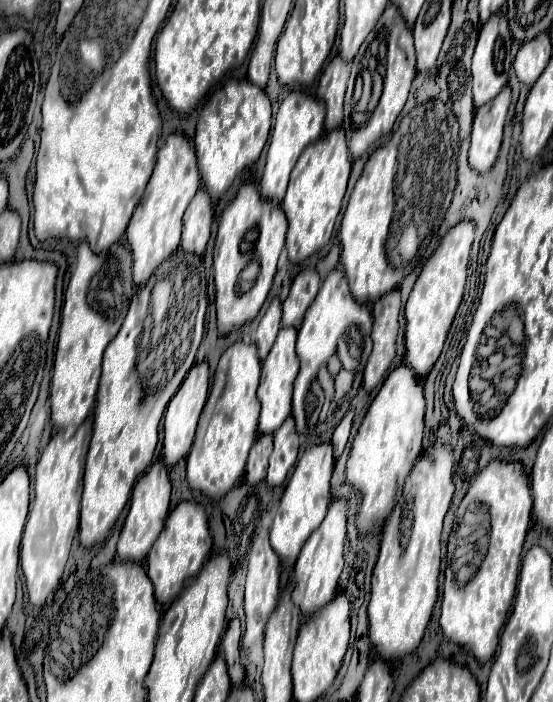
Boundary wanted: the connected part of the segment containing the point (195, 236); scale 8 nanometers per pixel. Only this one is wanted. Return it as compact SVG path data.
M204 188L196 192L192 202L184 212L184 226L182 226L182 250L202 256L210 238L212 228L212 202Z

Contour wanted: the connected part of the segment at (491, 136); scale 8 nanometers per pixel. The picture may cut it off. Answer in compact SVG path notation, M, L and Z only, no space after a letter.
M504 86L494 100L476 108L474 112L468 160L476 172L488 172L494 166L494 160L502 144L502 130L510 108L510 100L510 86Z

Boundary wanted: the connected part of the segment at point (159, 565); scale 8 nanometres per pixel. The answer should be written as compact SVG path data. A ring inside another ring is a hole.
M180 502L168 516L164 524L164 532L160 532L156 544L148 552L148 578L154 584L154 596L160 604L172 602L180 590L184 580L194 578L212 550L212 536L208 530L206 512L196 502Z

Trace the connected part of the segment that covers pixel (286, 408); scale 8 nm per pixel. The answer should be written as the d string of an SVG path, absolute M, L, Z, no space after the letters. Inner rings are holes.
M280 328L280 336L276 336L276 344L272 346L272 352L262 362L262 376L258 386L258 400L262 404L260 410L260 422L258 432L262 434L274 434L280 424L286 420L286 416L292 412L292 382L298 374L298 356L294 352L296 344L296 328Z

